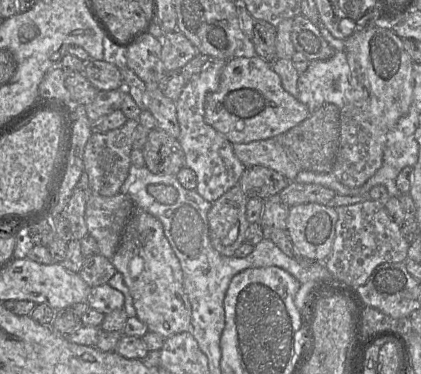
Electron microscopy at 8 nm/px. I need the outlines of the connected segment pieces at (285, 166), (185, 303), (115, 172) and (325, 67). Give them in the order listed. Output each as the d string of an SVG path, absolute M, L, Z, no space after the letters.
M275 138L233 144L233 151L245 167L265 166L284 175L289 181L295 180L299 172Z
M135 206L111 262L122 274L133 299L136 317L147 325L148 331L165 339L190 331L192 308L184 290L181 265L156 217Z
M130 119L118 128L106 133L93 132L88 139L83 155L84 172L89 179L88 193L111 197L120 193L120 188L126 180L131 167L133 133L139 125L138 120Z
M321 21L318 22L317 27L323 38L333 48L334 55L328 60L310 61L306 71L299 75L297 99L308 107L310 114L324 104L334 104L339 110L342 109L347 104L347 92L350 90L350 69L346 59L344 41L335 38Z

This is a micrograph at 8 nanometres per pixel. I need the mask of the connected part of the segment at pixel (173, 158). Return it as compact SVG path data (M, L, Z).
M150 130L142 148L145 166L156 175L176 175L185 167L185 156L177 139L165 131Z

